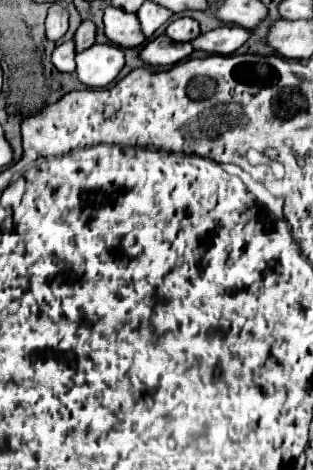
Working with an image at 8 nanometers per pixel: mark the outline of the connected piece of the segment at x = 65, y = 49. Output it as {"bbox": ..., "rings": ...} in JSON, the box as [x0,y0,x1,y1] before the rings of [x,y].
{"bbox":[52,41,74,73],"rings":[[[64,41],[60,45],[56,45],[54,53],[52,53],[52,63],[58,71],[62,73],[74,73],[74,43],[72,41]]]}

